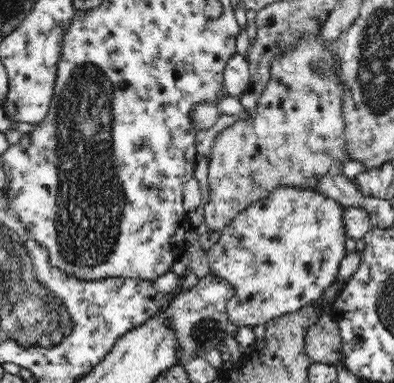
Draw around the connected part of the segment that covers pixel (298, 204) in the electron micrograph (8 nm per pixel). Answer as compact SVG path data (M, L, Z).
M283 186L270 193L268 197L252 203L235 219L232 219L232 222L224 230L219 232L220 239L218 239L218 243L207 252L208 265L210 266L211 275L222 278L233 288L233 296L226 303L227 315L231 324L235 327L254 328L258 325L265 325L268 321L282 315L299 311L300 308L316 303L319 300L323 291L334 282L338 273L338 265L347 253L345 242L349 237L345 230L346 223L342 223L342 211L344 211L344 207L340 205L340 202L336 203L336 201L329 199L321 191L316 191L310 187Z

